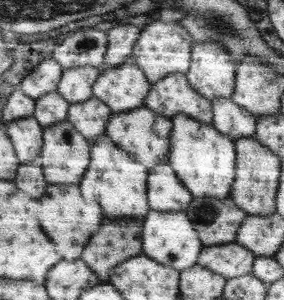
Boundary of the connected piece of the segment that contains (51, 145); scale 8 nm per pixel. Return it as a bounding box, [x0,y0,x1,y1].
[39,121,89,185]

